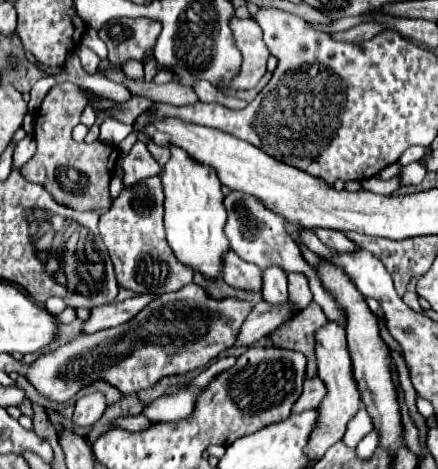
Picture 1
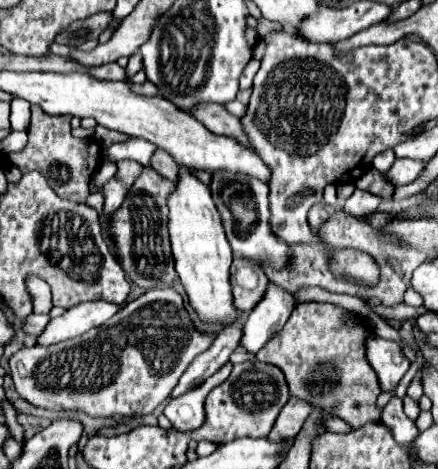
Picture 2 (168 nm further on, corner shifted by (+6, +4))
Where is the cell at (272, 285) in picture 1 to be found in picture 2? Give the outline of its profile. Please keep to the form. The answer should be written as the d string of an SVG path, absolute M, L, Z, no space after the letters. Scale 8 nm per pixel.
M270 283L264 299L260 301L260 305L256 305L256 309L248 315L248 321L244 323L240 345L248 353L256 355L284 327L294 307L294 295Z

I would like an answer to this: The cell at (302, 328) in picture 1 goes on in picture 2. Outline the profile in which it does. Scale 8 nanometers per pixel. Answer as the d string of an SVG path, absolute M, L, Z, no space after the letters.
M300 303L284 329L266 343L256 359L284 371L292 397L308 401L314 409L332 411L356 431L370 421L380 421L382 409L376 407L376 399L382 389L376 371L364 357L364 337L372 333L368 321L344 321L342 315L344 309L332 303Z

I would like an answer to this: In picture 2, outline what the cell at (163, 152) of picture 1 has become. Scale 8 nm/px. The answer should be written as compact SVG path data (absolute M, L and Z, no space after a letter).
M156 149L156 153L152 155L152 169L156 169L162 177L170 179L170 181L178 181L178 173L180 173L180 165L162 149Z

